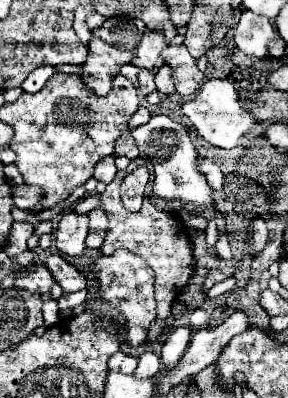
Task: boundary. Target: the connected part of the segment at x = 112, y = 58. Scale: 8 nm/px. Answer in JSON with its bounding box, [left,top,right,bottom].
[81,37,133,95]

